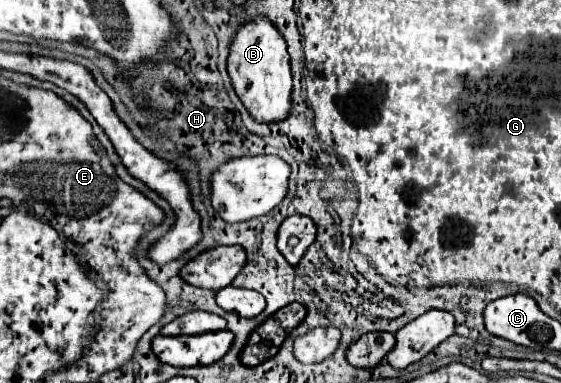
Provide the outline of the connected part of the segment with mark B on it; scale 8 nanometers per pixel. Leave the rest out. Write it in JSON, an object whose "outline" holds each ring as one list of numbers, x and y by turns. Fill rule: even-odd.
{"outline":[[267,19,247,21,235,35,231,43,231,53,227,61,227,71,233,81,237,97,243,101,247,111,257,123,281,123,291,115,291,67,287,43,279,31]]}

